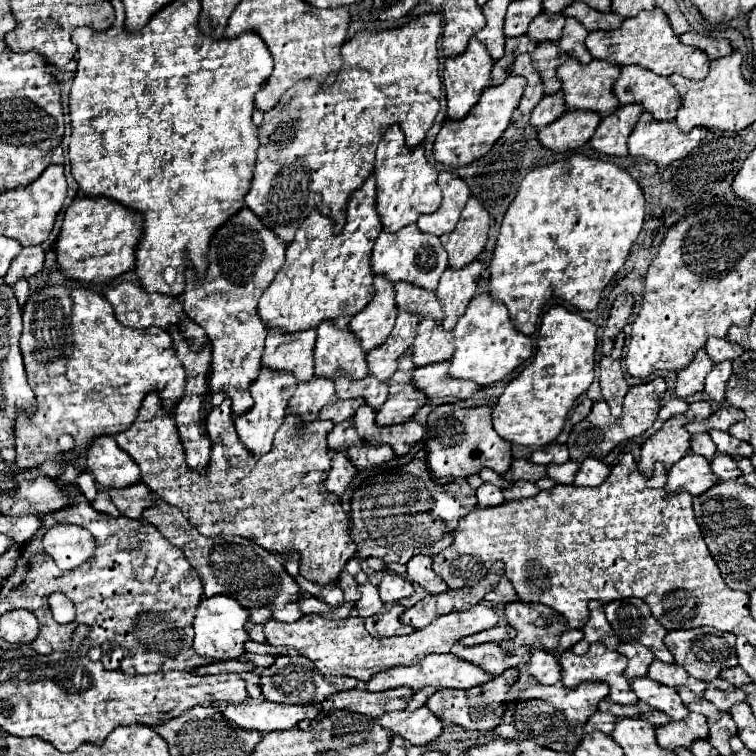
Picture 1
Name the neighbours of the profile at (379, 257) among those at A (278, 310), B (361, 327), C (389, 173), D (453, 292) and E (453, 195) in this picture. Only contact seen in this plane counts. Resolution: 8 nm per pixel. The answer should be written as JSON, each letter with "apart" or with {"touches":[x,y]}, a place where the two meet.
{"A":{"touches":[372,251]},"B":{"touches":[384,277]},"C":{"touches":[398,229]},"D":{"touches":[440,277]},"E":{"touches":[426,231]}}

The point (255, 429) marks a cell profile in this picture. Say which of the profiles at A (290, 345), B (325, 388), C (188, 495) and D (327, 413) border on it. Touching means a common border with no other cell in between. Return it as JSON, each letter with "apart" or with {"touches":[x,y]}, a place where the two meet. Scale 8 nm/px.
{"A":{"touches":[282,370]},"B":{"touches":[291,397]},"C":{"touches":[245,445]},"D":"apart"}

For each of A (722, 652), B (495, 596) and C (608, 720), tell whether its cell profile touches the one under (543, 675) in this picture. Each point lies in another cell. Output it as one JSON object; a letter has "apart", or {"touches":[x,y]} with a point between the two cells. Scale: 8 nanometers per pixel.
{"A":"apart","B":"apart","C":"apart"}

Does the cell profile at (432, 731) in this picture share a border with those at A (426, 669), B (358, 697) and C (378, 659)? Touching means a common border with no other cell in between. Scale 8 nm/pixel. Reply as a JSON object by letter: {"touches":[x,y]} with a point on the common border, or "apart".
{"A":"apart","B":{"touches":[391,711]},"C":"apart"}

